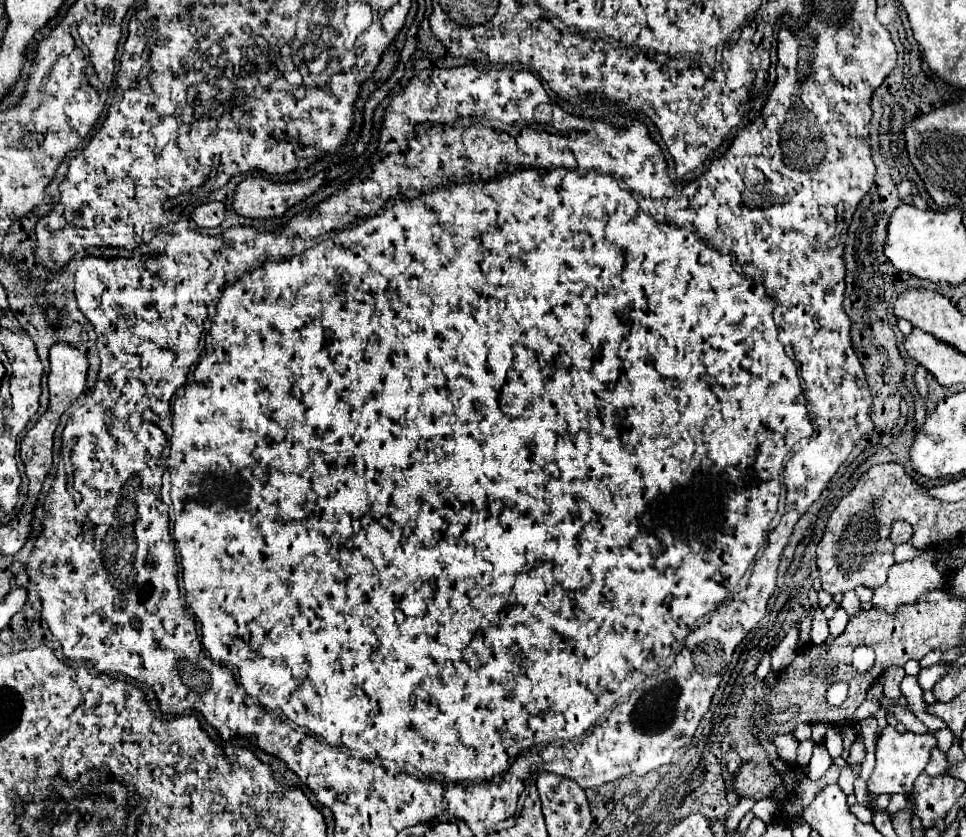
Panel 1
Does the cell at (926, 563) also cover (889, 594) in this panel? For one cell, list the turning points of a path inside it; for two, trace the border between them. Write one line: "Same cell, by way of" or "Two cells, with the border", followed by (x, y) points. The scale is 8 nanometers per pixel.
Same cell, by way of (907, 582)

